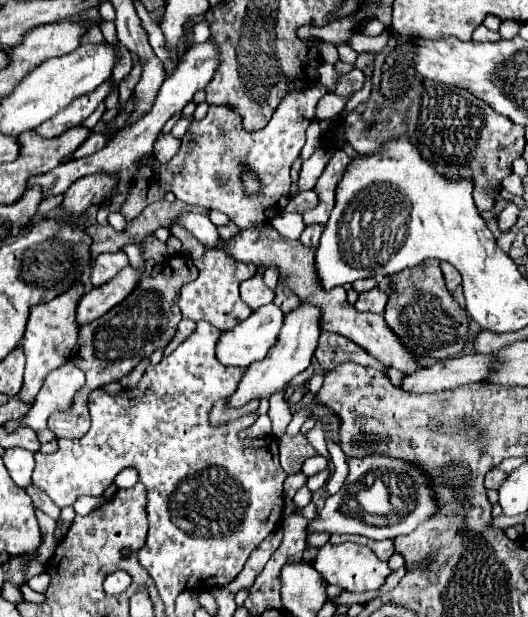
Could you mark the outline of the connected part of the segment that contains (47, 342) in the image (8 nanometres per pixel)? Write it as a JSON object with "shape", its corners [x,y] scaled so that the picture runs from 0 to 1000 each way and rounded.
{"shape":[[[142,455],[142,462],[134,468],[127,468],[127,475],[116,475],[112,481],[97,485],[93,491],[78,491],[78,494],[59,498],[51,533],[47,533],[47,543],[40,553],[44,566],[47,566],[51,592],[47,592],[47,618],[44,618],[36,643],[47,653],[63,653],[89,605],[108,598],[112,592],[119,592],[131,582],[131,572],[142,562],[146,540],[150,540],[150,524],[142,520],[142,501],[146,501],[146,491],[157,478],[161,478],[157,459]]]}

